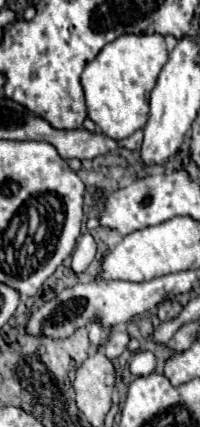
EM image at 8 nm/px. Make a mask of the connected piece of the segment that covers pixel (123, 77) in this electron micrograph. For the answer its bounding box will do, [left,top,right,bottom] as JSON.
[82,34,168,140]

